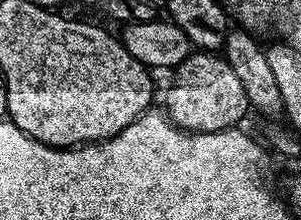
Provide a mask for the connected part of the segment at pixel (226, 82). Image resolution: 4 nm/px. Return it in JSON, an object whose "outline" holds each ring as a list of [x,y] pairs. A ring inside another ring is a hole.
{"outline":[[[192,51],[175,68],[174,74],[173,84],[165,96],[166,100],[169,101],[167,116],[181,130],[201,133],[234,129],[241,124],[240,121],[246,116],[247,112],[249,113],[251,107],[243,84],[241,84],[239,76],[235,74],[235,70],[231,68],[229,62],[222,55],[212,51]]]}

